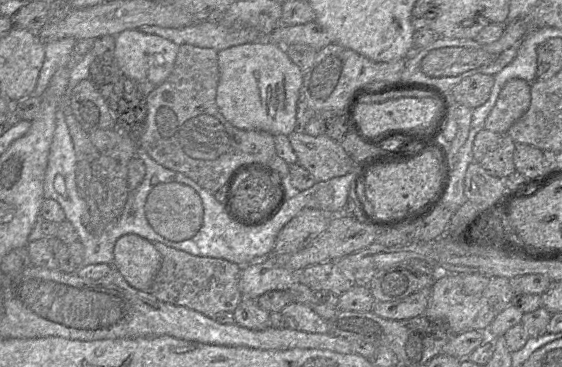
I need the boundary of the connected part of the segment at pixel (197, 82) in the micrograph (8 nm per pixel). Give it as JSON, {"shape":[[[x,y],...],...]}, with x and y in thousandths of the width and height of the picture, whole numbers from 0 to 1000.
{"shape":[[[336,120],[319,123],[304,202],[260,267],[262,319],[247,384],[249,406],[256,409],[276,441],[335,480],[375,526],[384,526],[399,510],[411,474],[425,452],[454,441],[479,452],[480,436],[493,422],[486,365],[463,354],[420,349],[391,308],[384,281],[390,218],[386,139]]]}

